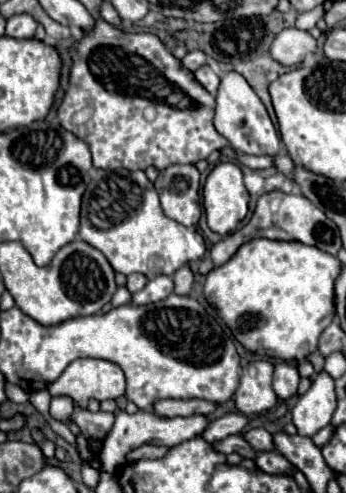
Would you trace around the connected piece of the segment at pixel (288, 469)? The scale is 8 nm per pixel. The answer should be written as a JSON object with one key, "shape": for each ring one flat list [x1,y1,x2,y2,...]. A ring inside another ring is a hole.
{"shape":[[271,451,271,453,259,453,259,457,255,459,257,467,263,469,265,473,275,473,275,475,287,475,293,477,295,475,295,465,289,463,281,453]]}

